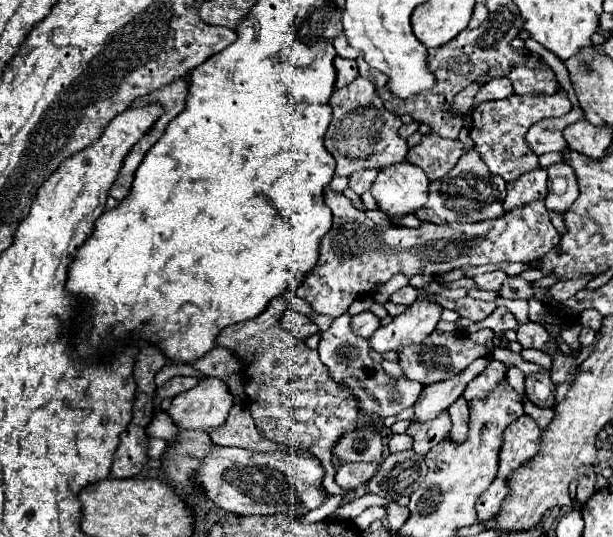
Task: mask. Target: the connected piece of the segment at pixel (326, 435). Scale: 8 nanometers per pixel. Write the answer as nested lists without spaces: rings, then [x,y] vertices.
[[[285,296],[273,298],[257,318],[221,330],[215,346],[227,348],[239,362],[243,362],[247,406],[261,434],[273,442],[285,442],[291,448],[311,450],[325,468],[325,490],[335,496],[341,494],[341,488],[335,484],[337,470],[333,466],[331,448],[343,432],[357,426],[357,398],[347,390],[347,386],[339,386],[339,382],[329,376],[327,366],[319,362],[317,350],[307,348],[305,342],[295,340],[283,328],[281,316],[287,308],[289,302]]]

